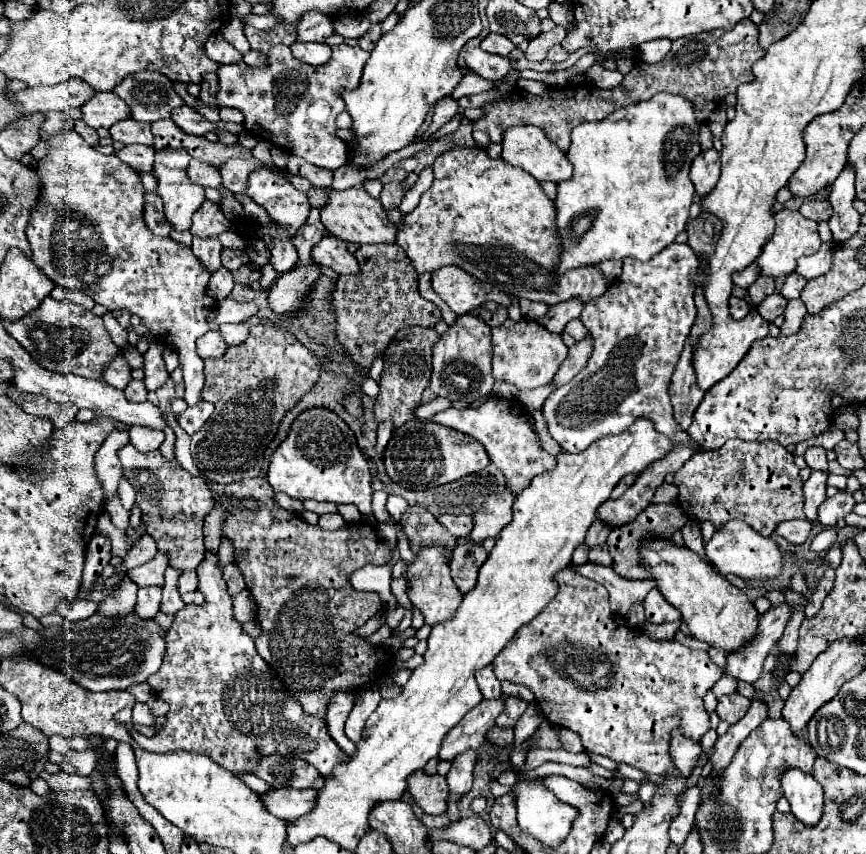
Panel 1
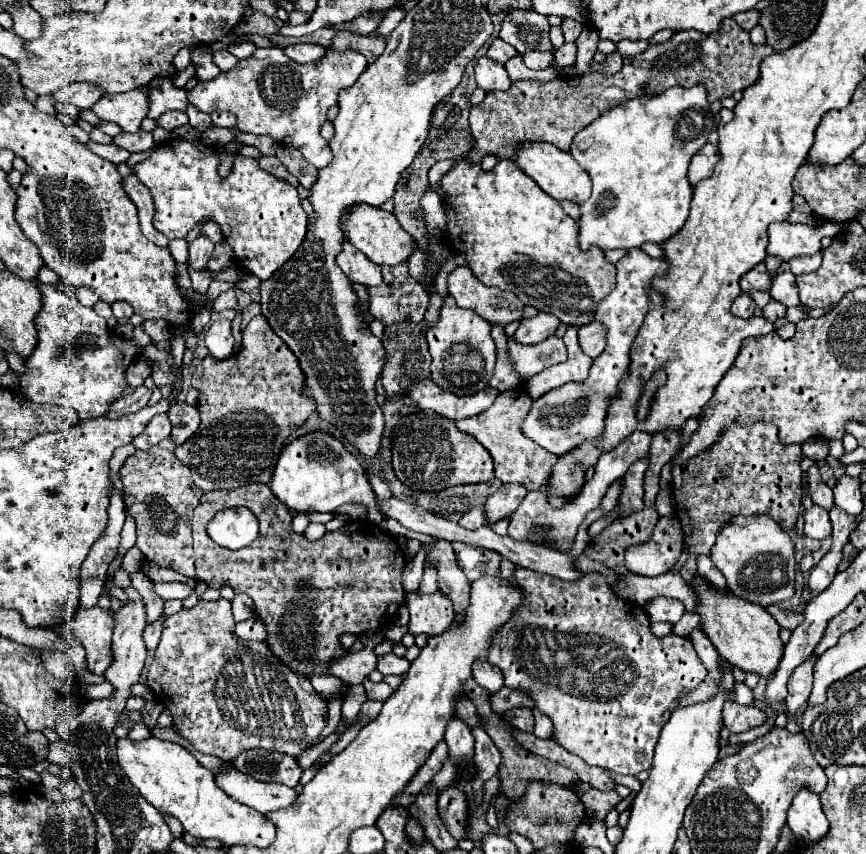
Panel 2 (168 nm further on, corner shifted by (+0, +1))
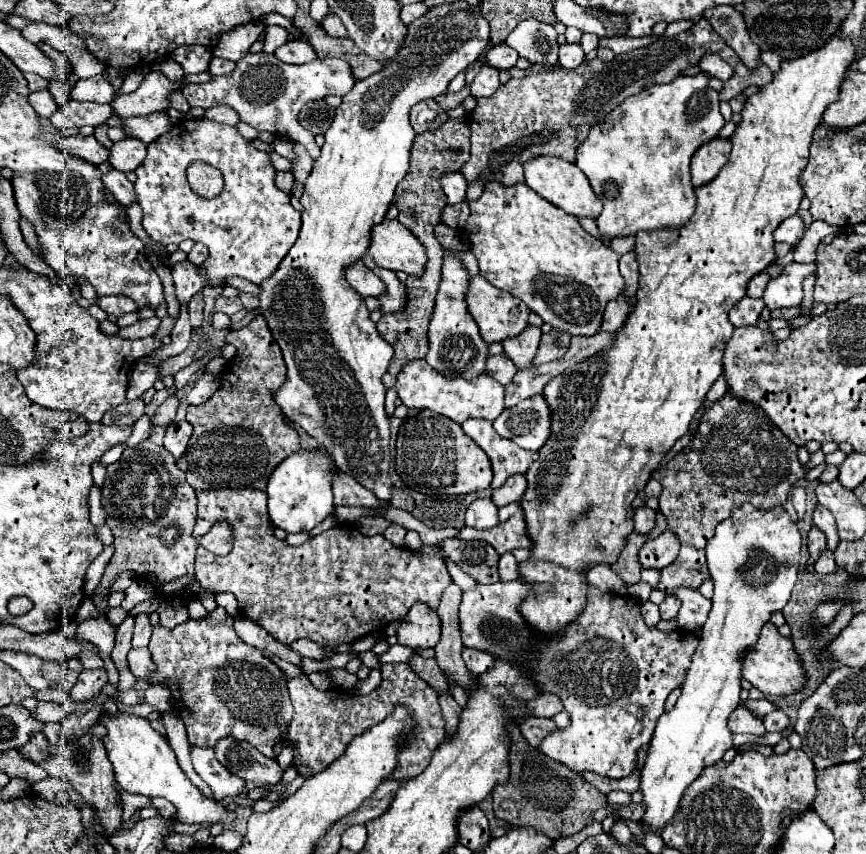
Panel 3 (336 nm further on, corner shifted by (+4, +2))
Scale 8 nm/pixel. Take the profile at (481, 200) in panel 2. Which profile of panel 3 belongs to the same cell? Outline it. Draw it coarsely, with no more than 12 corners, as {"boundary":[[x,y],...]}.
{"boundary":[[525,183],[462,231],[481,275],[559,331],[599,331],[619,255]]}

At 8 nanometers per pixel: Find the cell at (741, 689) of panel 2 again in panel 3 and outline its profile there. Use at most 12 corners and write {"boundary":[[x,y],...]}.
{"boundary":[[749,699],[747,709],[769,715],[777,705],[769,699]]}

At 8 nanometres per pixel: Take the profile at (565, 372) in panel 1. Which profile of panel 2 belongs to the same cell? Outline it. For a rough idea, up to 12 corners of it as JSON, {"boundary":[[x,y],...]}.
{"boundary":[[597,320],[579,328],[585,354],[597,358],[605,348],[605,328]]}

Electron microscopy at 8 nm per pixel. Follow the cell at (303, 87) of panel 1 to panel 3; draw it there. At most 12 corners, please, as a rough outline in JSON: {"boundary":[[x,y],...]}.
{"boundary":[[247,53],[229,75],[189,83],[191,107],[227,105],[257,131],[321,149],[297,123],[309,101],[347,95],[341,59],[285,65]]}

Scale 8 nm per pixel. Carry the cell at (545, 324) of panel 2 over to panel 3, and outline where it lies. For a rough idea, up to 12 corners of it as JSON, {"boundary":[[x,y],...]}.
{"boundary":[[531,325],[525,335],[507,339],[503,353],[517,371],[533,365],[541,329]]}

